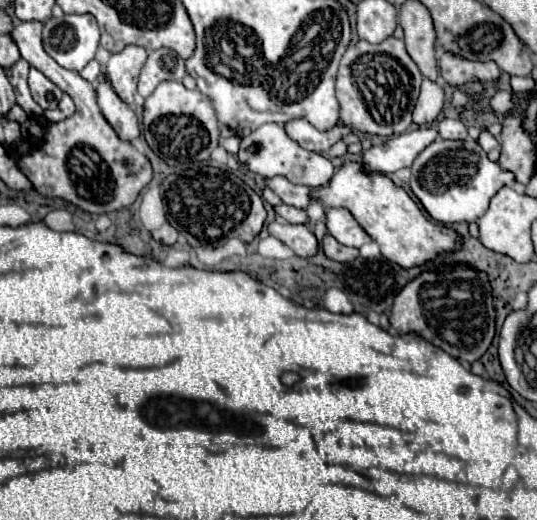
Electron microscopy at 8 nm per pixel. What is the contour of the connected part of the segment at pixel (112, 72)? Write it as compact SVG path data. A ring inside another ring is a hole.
M125 46L119 54L111 54L105 68L105 76L113 84L119 98L133 104L133 94L137 88L137 78L147 60L147 50L141 46Z

